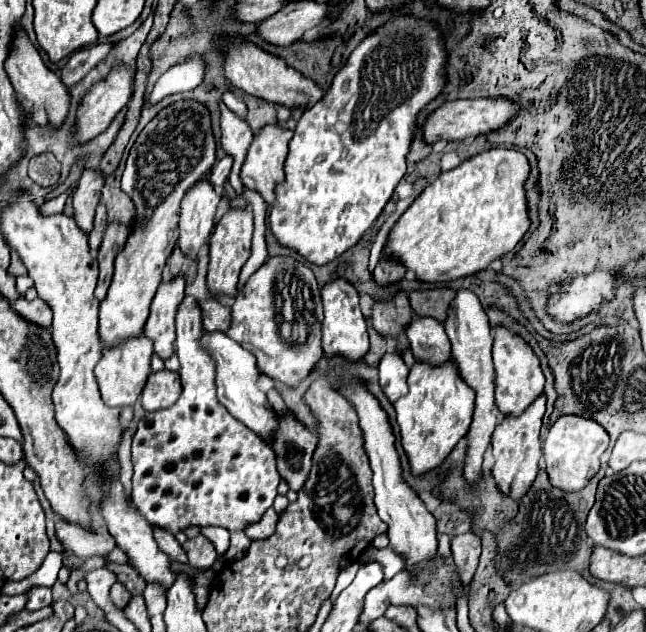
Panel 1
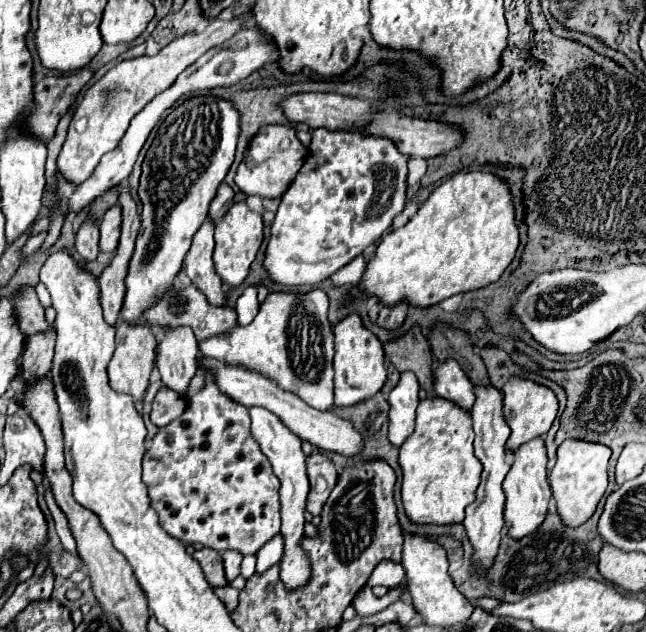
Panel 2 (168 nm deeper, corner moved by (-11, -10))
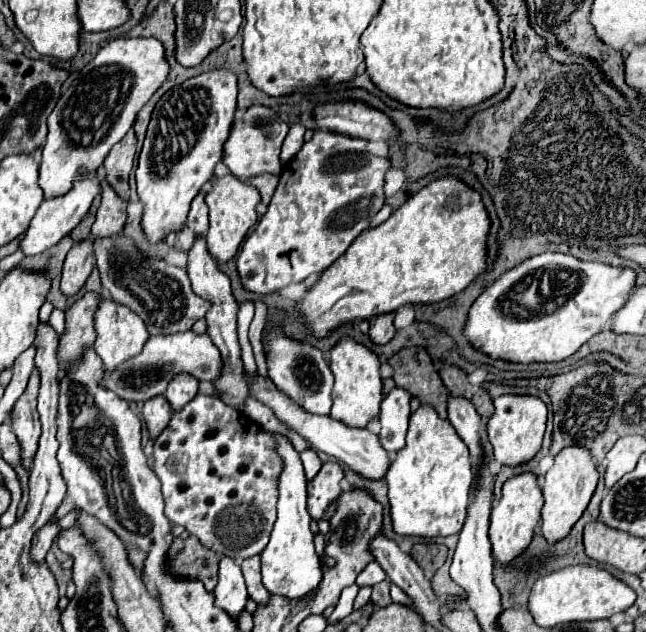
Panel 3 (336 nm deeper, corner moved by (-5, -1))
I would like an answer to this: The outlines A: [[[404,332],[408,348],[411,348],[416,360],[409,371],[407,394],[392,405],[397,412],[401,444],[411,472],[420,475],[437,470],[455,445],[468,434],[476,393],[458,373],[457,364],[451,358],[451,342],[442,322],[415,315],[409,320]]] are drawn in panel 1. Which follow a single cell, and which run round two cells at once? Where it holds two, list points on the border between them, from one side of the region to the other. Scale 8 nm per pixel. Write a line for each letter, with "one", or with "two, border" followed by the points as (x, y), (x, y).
A: two, border (450, 358), (442, 363), (430, 363), (422, 359), (416, 360)

